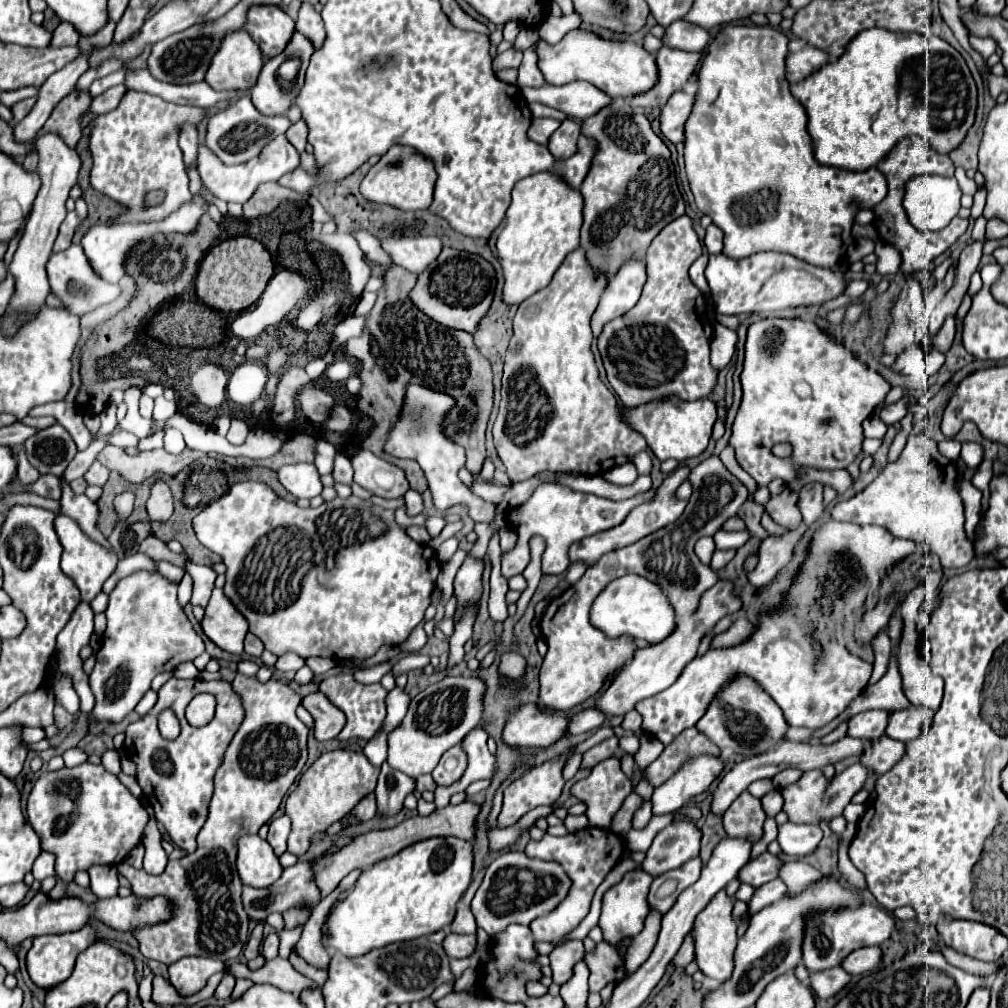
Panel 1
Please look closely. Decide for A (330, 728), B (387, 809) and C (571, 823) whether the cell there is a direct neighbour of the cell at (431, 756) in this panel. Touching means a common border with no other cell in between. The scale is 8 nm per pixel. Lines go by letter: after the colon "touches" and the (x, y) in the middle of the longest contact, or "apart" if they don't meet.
A: apart
B: touches (399, 770)
C: apart

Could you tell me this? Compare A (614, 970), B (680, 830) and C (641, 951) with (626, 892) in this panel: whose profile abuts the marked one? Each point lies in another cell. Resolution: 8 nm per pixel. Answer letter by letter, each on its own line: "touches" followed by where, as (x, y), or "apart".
A: touches (608, 943)
B: touches (647, 873)
C: touches (643, 924)

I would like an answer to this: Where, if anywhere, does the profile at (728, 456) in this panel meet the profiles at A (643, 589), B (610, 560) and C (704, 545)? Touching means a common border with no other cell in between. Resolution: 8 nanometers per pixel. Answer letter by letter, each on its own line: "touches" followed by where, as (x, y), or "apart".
A: apart
B: touches (735, 476)
C: apart

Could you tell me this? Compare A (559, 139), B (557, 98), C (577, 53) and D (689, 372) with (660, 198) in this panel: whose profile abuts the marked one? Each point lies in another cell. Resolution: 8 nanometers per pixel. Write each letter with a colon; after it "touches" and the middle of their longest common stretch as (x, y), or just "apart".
A: touches (581, 126)
B: touches (597, 111)
C: touches (620, 96)
D: touches (661, 230)

